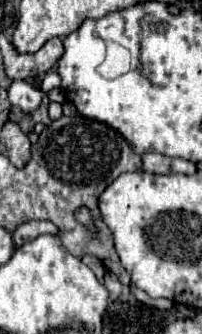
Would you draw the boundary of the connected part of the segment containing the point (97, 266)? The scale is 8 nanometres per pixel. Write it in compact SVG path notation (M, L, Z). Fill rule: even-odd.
M84 255L84 257L82 257L82 261L92 269L92 273L96 275L96 279L98 279L98 281L102 281L102 277L104 277L104 273L106 273L106 269L104 269L102 261L100 261L100 259L96 259L96 257L90 257L90 255Z

